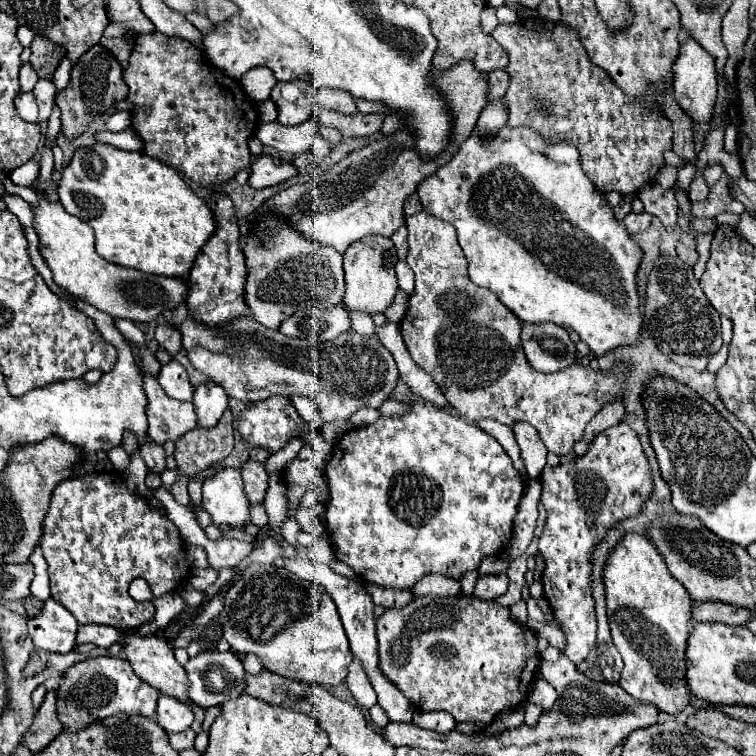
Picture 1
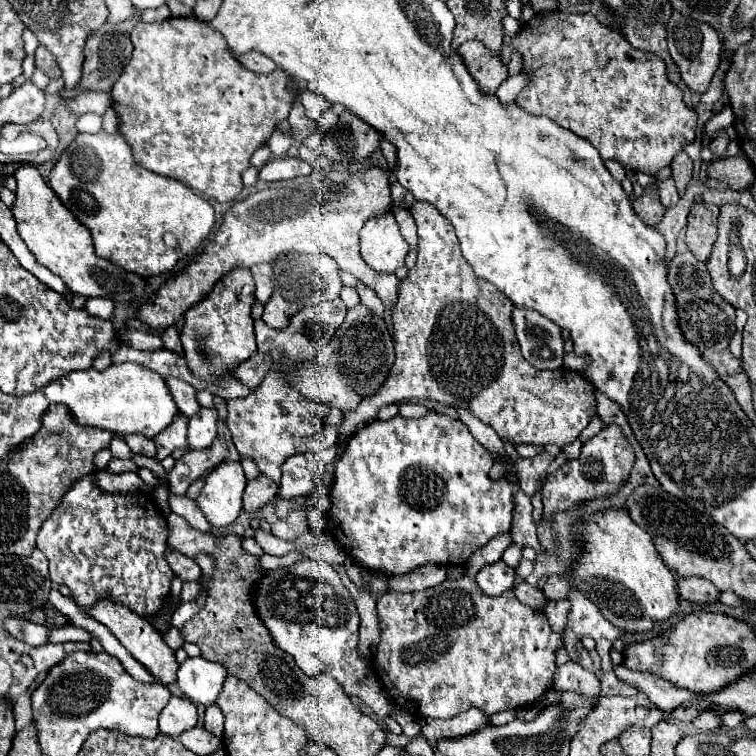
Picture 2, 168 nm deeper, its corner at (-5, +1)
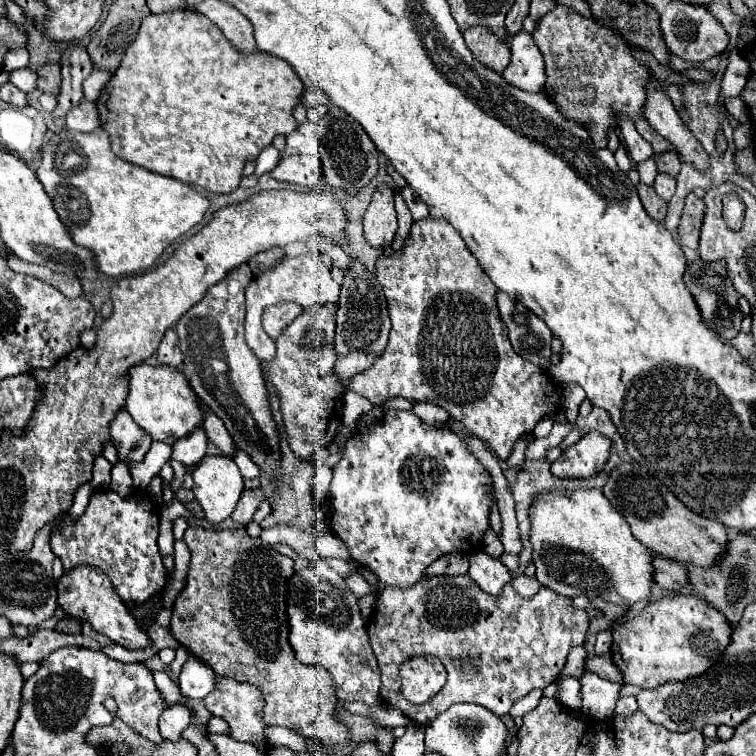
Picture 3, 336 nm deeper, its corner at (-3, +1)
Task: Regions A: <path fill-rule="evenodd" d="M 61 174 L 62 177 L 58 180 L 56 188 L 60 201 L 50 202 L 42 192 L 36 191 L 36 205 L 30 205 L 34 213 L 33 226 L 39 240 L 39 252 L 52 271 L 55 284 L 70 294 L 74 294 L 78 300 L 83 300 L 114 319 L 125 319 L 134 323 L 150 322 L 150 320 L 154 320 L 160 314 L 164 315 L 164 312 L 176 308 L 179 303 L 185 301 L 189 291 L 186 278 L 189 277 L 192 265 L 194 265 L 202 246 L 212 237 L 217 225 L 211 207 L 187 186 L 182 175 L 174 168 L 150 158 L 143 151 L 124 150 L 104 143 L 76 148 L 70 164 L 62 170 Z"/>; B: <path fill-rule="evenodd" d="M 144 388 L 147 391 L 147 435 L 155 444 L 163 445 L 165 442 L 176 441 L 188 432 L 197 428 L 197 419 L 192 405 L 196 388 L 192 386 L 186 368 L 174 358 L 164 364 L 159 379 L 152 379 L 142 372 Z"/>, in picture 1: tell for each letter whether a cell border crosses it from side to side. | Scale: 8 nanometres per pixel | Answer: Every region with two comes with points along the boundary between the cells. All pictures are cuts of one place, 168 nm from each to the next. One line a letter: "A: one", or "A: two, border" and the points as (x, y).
A: two, border (60, 201), (66, 211), (91, 229), (94, 249), (105, 260), (145, 273), (185, 279)
B: two, border (157, 379), (159, 385), (170, 396), (175, 399), (191, 402)

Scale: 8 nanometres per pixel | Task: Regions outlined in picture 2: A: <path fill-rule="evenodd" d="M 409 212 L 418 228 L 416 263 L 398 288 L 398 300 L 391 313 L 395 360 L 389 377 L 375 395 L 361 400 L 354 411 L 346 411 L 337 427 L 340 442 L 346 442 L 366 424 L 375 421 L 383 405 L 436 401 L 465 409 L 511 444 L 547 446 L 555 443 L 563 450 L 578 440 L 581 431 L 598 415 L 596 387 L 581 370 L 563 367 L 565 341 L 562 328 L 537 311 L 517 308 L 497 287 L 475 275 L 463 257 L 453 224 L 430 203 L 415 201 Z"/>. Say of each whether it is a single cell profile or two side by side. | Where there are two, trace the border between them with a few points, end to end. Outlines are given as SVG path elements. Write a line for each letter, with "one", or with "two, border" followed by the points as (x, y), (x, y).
A: two, border (515, 307), (511, 313), (511, 320), (522, 356), (536, 368), (553, 369), (562, 366)

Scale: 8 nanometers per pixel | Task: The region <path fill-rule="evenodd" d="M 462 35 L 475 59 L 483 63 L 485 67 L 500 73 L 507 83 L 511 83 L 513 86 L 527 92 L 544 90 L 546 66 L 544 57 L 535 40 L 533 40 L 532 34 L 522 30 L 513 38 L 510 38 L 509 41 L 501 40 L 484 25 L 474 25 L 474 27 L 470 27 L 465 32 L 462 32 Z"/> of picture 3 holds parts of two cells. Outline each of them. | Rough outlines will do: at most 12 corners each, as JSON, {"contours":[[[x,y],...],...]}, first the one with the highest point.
{"contours":[[[484,25],[462,32],[475,59],[502,73],[510,63],[508,40]],[[532,34],[509,40],[500,73],[522,91],[544,90],[546,66]]]}

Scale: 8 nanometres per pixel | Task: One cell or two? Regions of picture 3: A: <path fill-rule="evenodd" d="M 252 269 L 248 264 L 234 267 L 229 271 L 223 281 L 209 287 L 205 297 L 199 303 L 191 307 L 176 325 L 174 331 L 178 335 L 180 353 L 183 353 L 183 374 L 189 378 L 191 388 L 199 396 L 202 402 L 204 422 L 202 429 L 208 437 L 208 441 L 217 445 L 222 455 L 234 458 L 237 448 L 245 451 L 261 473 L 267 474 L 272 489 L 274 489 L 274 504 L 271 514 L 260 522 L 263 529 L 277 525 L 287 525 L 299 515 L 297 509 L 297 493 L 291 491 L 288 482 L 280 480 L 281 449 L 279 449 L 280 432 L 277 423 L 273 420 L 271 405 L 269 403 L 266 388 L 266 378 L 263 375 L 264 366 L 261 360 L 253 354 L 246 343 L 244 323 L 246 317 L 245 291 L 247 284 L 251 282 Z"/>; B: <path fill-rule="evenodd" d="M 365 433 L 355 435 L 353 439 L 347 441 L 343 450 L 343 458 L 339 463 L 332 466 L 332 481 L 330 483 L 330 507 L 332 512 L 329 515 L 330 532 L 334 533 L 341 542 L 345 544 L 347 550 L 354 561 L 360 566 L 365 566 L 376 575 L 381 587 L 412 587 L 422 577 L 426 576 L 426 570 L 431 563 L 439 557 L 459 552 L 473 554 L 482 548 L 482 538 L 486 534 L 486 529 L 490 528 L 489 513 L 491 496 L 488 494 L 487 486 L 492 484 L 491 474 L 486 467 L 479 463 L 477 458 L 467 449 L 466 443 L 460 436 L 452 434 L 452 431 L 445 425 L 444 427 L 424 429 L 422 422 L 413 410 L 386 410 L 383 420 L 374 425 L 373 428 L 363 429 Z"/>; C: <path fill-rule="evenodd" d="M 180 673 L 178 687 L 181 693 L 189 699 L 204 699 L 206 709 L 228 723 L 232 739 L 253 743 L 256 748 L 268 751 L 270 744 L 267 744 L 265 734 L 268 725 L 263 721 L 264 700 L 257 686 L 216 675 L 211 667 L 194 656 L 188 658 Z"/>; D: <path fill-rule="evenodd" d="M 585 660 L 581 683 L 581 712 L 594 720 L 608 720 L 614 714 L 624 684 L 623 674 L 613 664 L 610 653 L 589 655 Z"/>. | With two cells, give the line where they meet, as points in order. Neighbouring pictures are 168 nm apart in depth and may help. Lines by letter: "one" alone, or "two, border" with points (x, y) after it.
A: two, border (202, 404), (222, 422), (237, 447)
B: one
C: two, border (215, 674), (213, 689), (203, 698)
D: two, border (585, 671), (596, 673), (603, 678), (621, 684)

